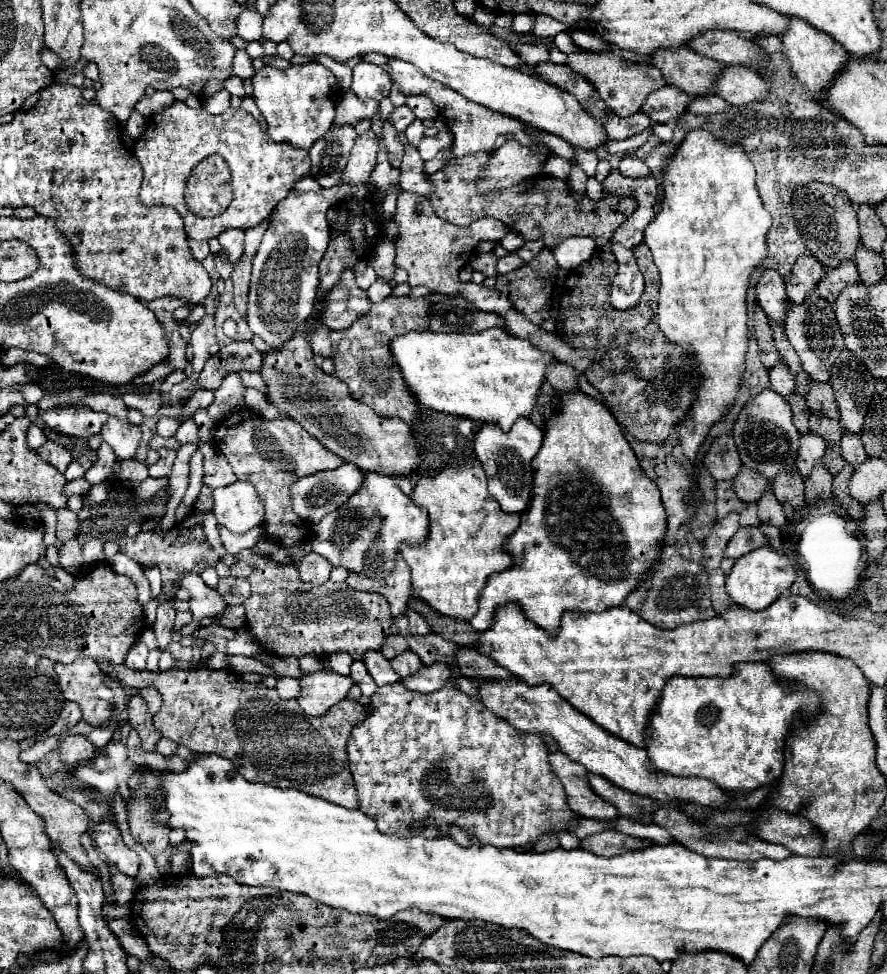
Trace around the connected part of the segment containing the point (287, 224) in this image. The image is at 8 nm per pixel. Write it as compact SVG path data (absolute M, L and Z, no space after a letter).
M304 176L304 180L296 182L296 188L274 208L270 216L270 226L260 242L260 248L254 256L254 268L252 268L252 284L248 294L248 326L254 334L258 334L270 348L280 348L286 340L290 340L312 314L314 302L316 302L316 290L318 290L318 264L328 248L330 242L330 224L326 220L326 210L336 204L336 200L342 200L344 196L366 196L368 186L358 184L352 188L352 184L338 184L332 190L324 190L316 180L310 176Z

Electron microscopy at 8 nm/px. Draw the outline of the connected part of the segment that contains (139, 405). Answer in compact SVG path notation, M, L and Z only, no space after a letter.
M128 392L128 394L122 396L122 400L124 400L126 406L132 406L132 408L140 410L144 416L156 416L156 410L158 410L160 404L162 404L162 396L156 394L156 392L148 394L148 396Z

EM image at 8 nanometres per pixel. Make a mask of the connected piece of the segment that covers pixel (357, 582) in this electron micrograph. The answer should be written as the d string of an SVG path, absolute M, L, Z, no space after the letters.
M396 554L394 560L394 570L384 576L384 578L370 578L370 576L360 576L356 572L350 572L346 584L354 590L366 590L366 592L380 592L386 596L392 616L400 616L406 612L406 602L412 594L410 586L410 568L404 562L400 554Z

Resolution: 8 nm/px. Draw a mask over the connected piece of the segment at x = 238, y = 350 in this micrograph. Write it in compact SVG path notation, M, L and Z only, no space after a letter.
M234 342L229 344L214 354L204 370L200 372L200 380L198 386L200 388L208 388L214 390L220 386L222 378L230 372L240 372L240 370L254 370L258 372L262 366L262 352L258 352L254 348L252 342Z

